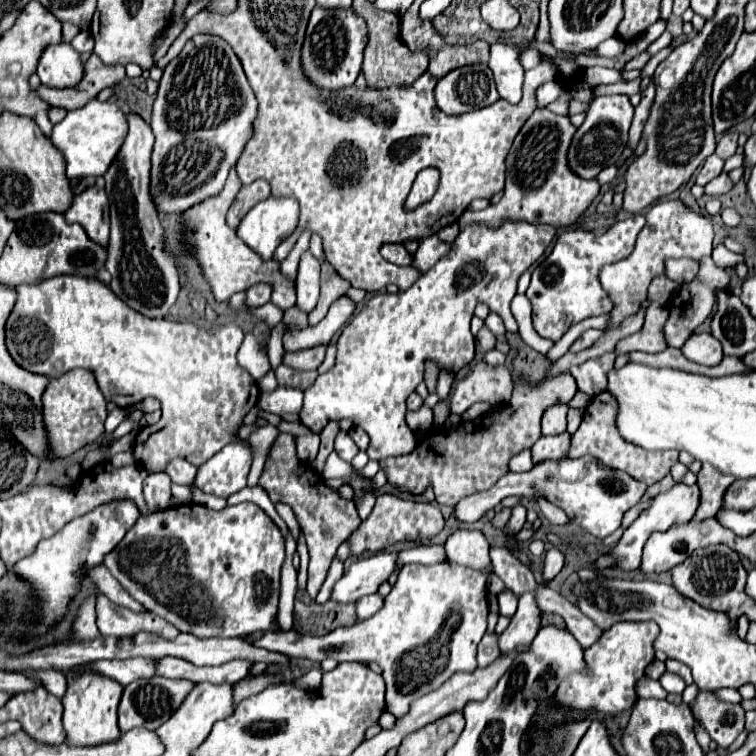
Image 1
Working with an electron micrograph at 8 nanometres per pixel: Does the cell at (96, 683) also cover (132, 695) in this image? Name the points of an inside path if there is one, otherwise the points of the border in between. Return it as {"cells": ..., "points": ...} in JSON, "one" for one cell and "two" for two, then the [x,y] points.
{"cells":"two","points":[[122,733],[121,730],[119,730],[117,710],[118,703],[120,702],[124,687]]}

